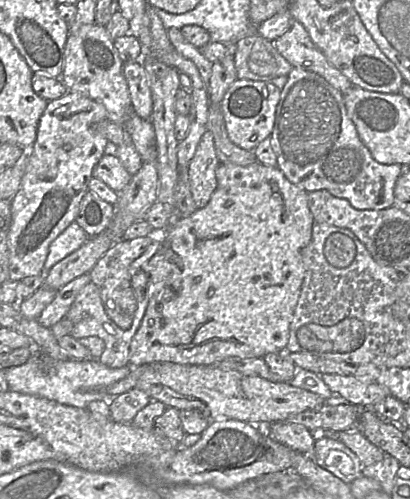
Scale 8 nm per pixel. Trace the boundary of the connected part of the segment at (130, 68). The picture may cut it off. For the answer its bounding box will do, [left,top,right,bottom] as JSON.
[123,62,153,120]

